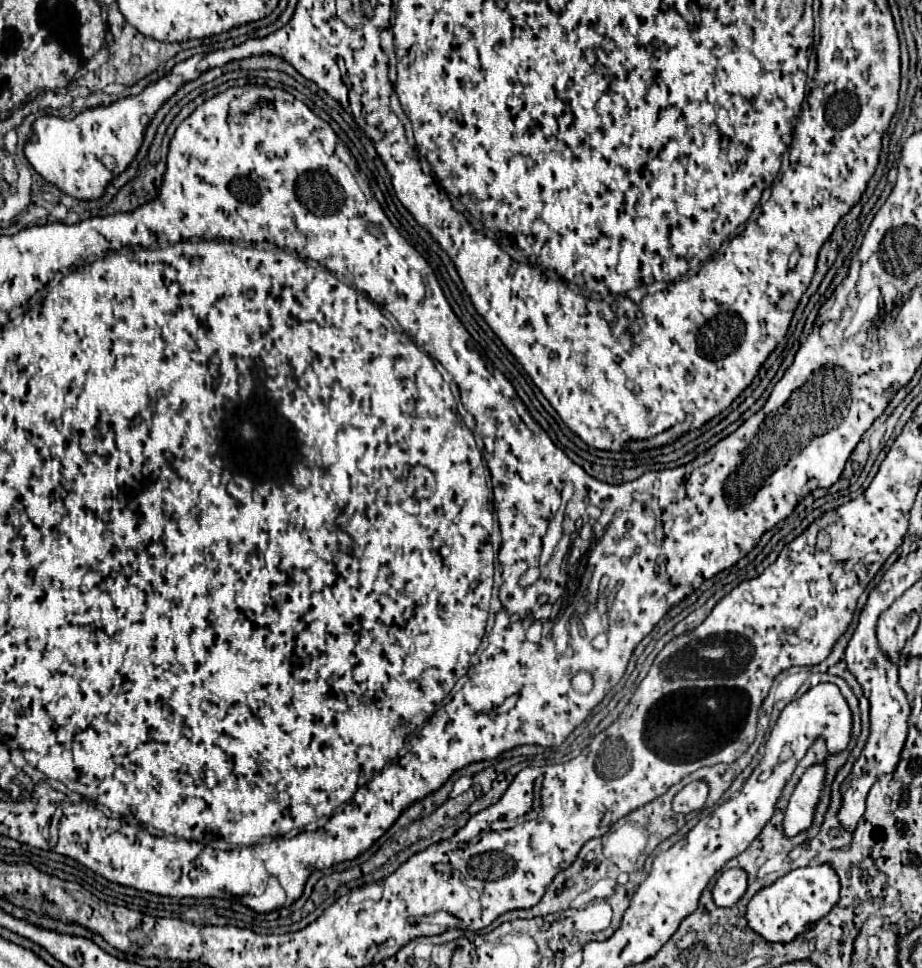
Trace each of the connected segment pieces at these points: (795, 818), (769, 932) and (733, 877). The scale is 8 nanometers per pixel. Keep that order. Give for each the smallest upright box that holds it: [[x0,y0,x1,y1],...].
[[785,764,825,836],[747,864,839,942],[713,868,747,906]]

